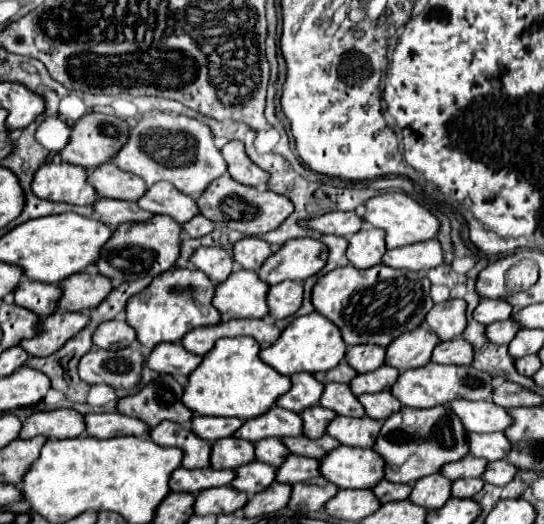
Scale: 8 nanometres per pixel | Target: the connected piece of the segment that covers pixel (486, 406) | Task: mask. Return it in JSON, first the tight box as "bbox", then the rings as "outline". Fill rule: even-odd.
{"bbox":[449,398,513,432],"outline":[[[459,398],[449,406],[463,420],[467,432],[505,432],[513,424],[509,412],[491,400],[471,402]]]}

